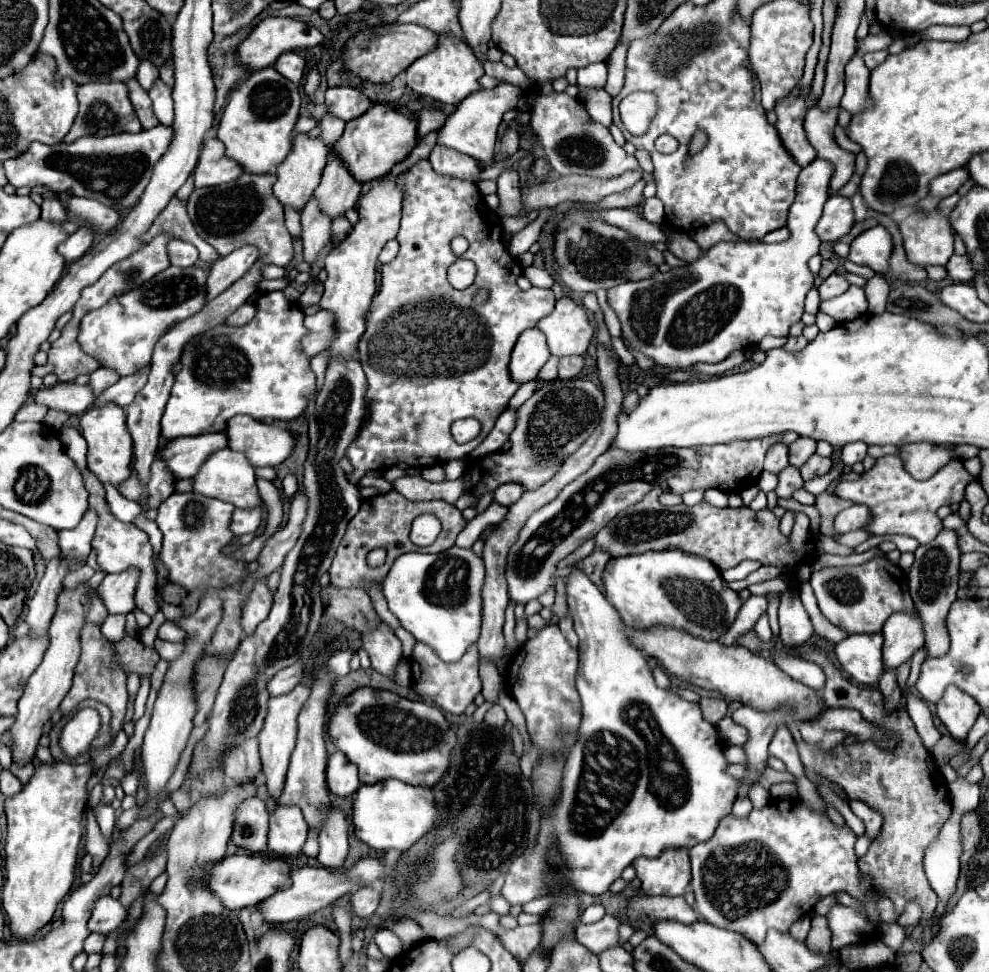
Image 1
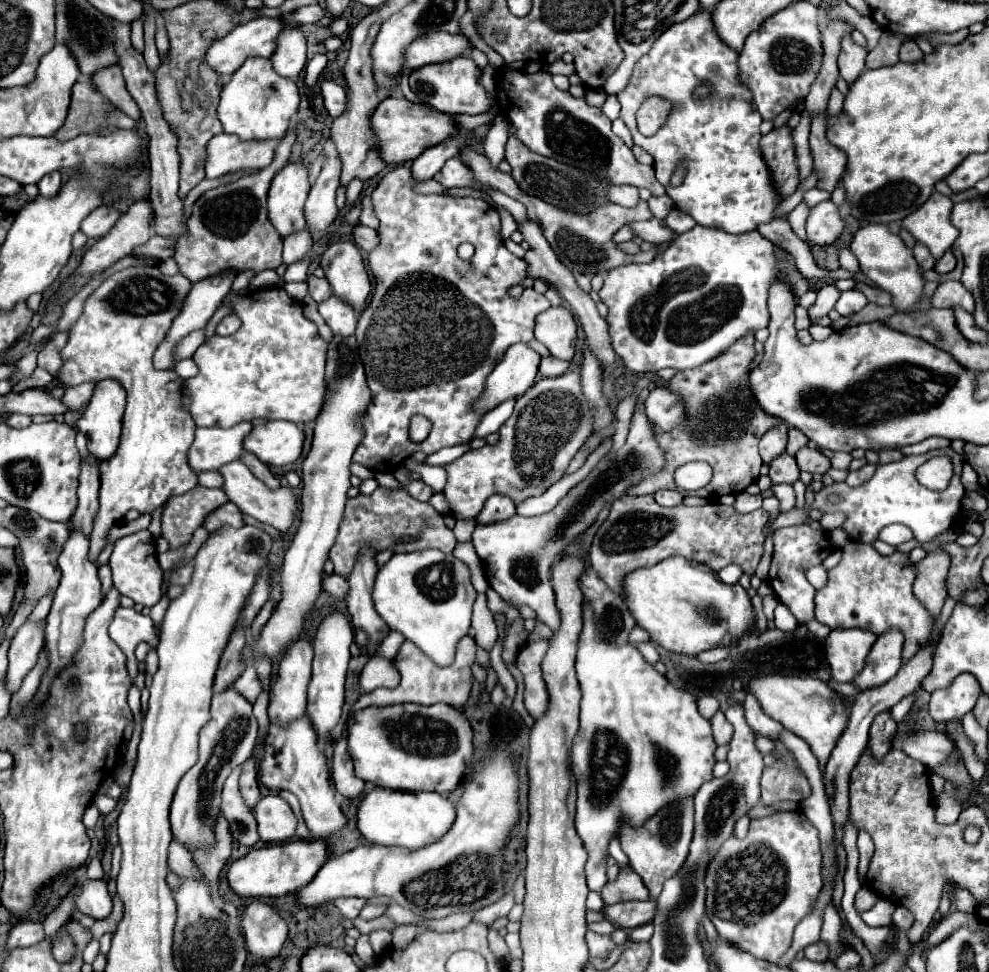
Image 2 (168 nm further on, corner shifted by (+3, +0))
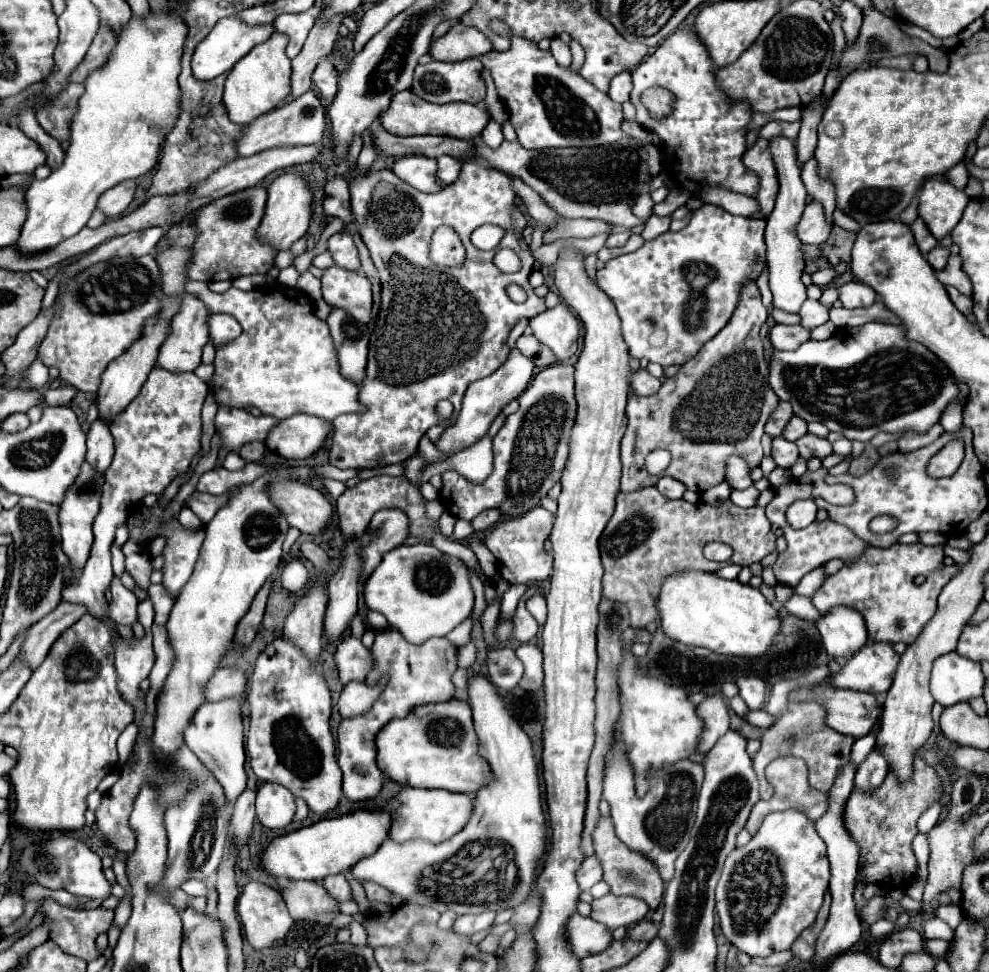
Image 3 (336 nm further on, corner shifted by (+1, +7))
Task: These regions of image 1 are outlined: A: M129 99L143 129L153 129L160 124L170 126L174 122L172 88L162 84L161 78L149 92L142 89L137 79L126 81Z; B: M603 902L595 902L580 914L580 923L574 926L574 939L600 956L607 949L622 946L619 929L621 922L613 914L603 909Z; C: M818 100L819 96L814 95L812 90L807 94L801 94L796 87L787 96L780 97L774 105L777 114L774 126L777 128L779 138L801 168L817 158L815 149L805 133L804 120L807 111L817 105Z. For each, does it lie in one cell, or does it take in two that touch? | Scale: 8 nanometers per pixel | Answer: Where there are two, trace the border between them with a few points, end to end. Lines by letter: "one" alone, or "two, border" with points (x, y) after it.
A: two, border (148, 92), (152, 113), (160, 123)
B: two, border (607, 911), (599, 920), (588, 923), (580, 922)
C: one

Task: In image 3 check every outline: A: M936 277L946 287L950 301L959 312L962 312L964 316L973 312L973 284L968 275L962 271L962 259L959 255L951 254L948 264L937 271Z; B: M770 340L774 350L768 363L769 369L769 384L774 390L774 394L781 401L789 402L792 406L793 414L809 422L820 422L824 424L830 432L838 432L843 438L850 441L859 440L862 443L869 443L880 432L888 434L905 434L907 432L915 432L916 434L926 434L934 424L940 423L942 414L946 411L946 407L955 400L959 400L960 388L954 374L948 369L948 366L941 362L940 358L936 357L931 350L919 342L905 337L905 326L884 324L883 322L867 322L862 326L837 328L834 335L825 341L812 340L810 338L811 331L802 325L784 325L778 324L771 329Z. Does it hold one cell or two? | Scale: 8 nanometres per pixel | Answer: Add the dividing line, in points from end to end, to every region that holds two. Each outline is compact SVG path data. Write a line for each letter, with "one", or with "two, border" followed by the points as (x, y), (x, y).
A: two, border (946, 287), (952, 285), (965, 295), (971, 297)
B: two, border (811, 339), (803, 341), (791, 350), (774, 349)

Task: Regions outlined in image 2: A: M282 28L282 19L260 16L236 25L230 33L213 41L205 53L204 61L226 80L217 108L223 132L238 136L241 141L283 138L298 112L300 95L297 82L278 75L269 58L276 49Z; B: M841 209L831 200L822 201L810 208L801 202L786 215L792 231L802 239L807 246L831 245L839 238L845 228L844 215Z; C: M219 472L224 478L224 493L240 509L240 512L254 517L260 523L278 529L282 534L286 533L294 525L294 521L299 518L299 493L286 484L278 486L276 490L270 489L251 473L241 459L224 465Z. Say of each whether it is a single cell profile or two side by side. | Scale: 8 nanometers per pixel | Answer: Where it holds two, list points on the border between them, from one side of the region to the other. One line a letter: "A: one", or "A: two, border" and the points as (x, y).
A: two, border (268, 58), (264, 56), (250, 56), (225, 79)
B: two, border (811, 208), (805, 219), (805, 242)
C: one

